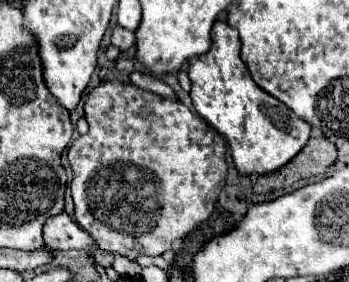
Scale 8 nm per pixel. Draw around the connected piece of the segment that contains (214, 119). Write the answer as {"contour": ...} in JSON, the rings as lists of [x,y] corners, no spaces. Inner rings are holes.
{"contour":[[[217,20],[211,30],[211,40],[211,50],[189,64],[189,94],[193,106],[209,126],[225,136],[233,154],[233,164],[241,174],[275,172],[305,146],[311,126],[255,84],[239,56],[241,40],[229,24]]]}

